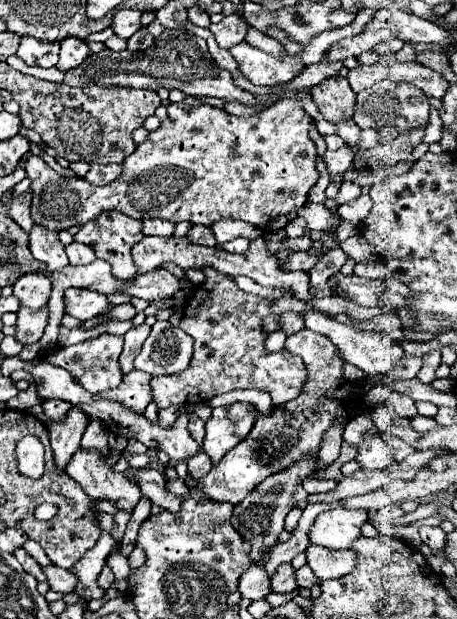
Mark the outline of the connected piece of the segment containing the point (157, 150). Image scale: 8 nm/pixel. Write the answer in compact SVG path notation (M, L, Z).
M300 94L294 98L280 98L276 104L266 106L260 114L240 118L222 108L204 104L196 96L186 96L182 102L168 106L168 120L150 138L124 160L122 174L104 186L92 186L84 178L68 178L52 170L40 156L30 156L24 164L30 178L30 214L34 224L52 232L82 226L84 222L100 216L102 212L122 212L130 218L164 218L174 224L186 220L190 224L212 226L222 218L244 220L262 232L278 232L296 218L298 210L308 202L308 192L320 178L316 168L316 144L310 140L314 118L304 110Z

